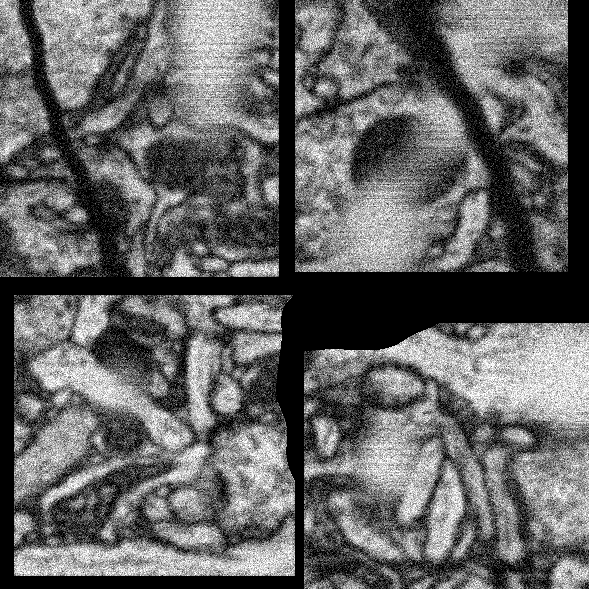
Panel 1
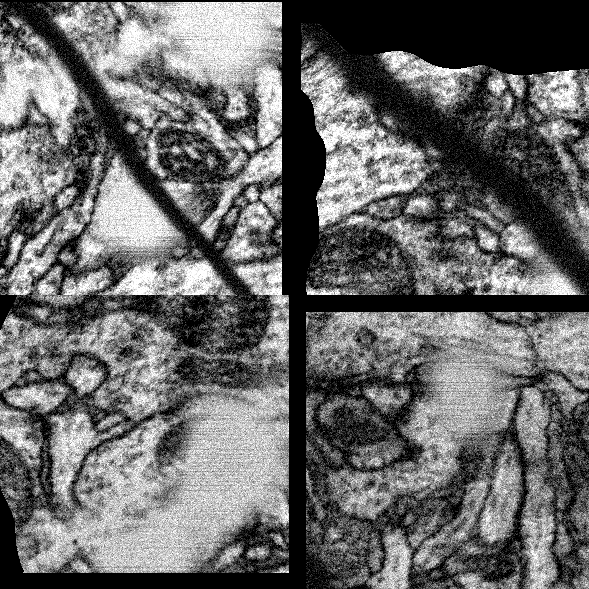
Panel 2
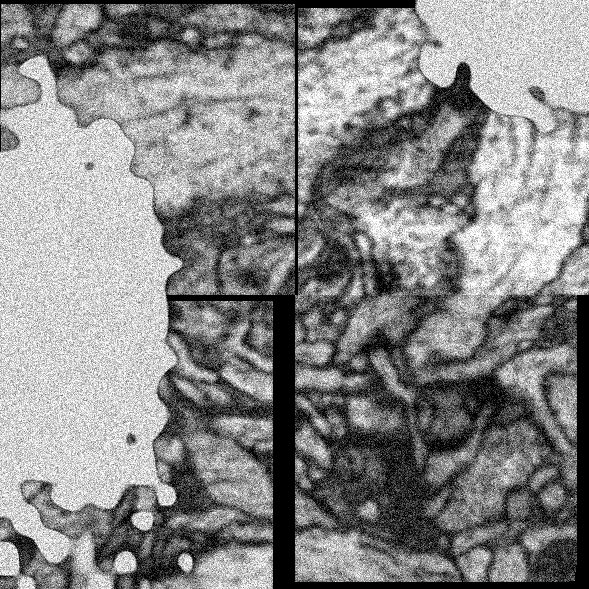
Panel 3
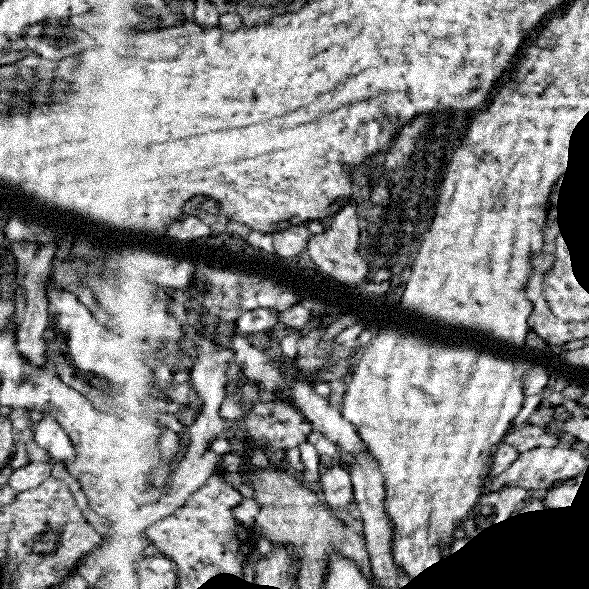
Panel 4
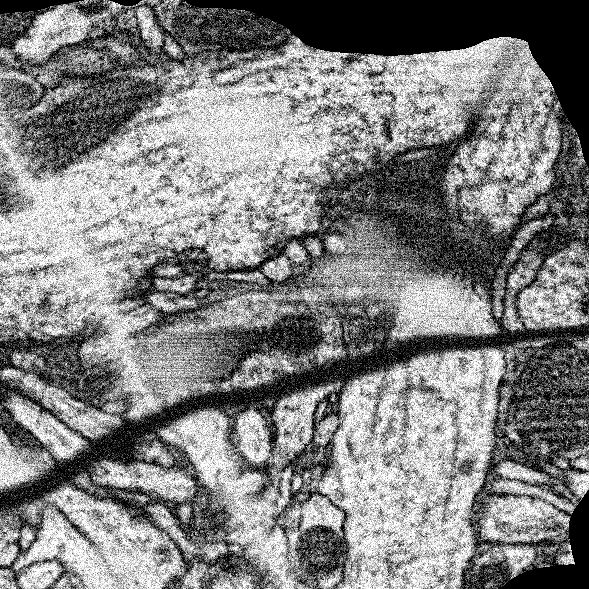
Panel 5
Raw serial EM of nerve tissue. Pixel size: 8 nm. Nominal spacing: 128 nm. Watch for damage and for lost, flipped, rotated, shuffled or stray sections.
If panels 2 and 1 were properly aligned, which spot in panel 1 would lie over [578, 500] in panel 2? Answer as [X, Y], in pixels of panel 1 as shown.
[477, 536]

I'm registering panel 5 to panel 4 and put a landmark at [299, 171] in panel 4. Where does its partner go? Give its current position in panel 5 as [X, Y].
[278, 195]

